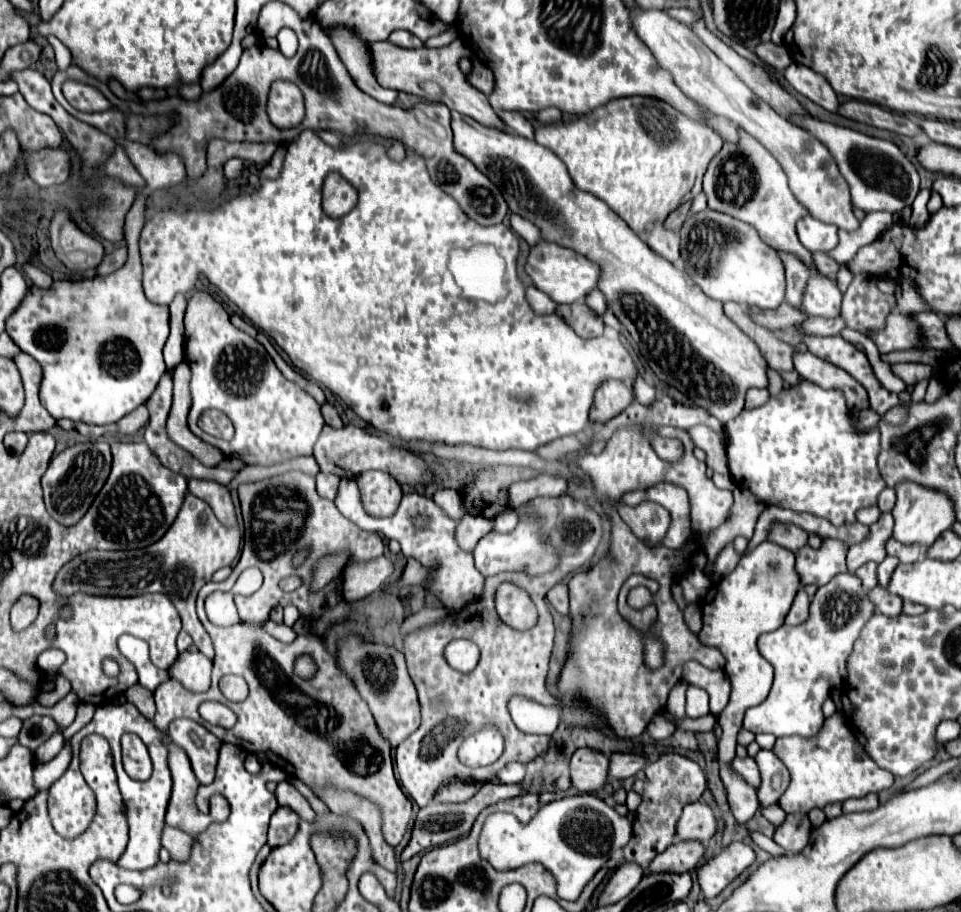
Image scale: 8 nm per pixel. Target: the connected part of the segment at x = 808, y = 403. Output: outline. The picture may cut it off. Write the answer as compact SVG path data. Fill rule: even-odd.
M807 380L781 390L781 394L771 396L759 408L743 410L737 418L725 424L727 458L735 484L749 490L765 506L807 512L827 518L833 526L857 522L857 510L877 506L877 498L887 488L887 484L877 468L877 456L881 450L879 428L857 430L851 424L849 414L851 412L841 390L823 390Z

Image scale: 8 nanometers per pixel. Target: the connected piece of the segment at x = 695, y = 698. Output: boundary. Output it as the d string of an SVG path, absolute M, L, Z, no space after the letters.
M689 686L687 688L687 716L701 718L709 714L709 696L705 690Z

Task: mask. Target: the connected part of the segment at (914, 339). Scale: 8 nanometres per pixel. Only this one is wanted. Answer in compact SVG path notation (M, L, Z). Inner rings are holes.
M893 310L885 318L885 328L881 332L865 332L865 336L869 336L875 342L875 346L879 348L881 354L887 354L893 350L917 348L917 344L919 344L917 324L913 320L909 320L907 316L899 314L897 310Z

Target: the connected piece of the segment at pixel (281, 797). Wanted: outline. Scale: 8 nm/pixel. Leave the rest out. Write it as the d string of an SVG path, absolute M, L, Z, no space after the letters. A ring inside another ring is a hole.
M279 782L277 790L275 790L275 796L277 796L277 800L279 800L281 806L293 808L295 812L299 812L301 818L305 818L305 820L309 820L309 818L313 820L315 818L313 816L313 808L309 806L309 802L289 782Z

